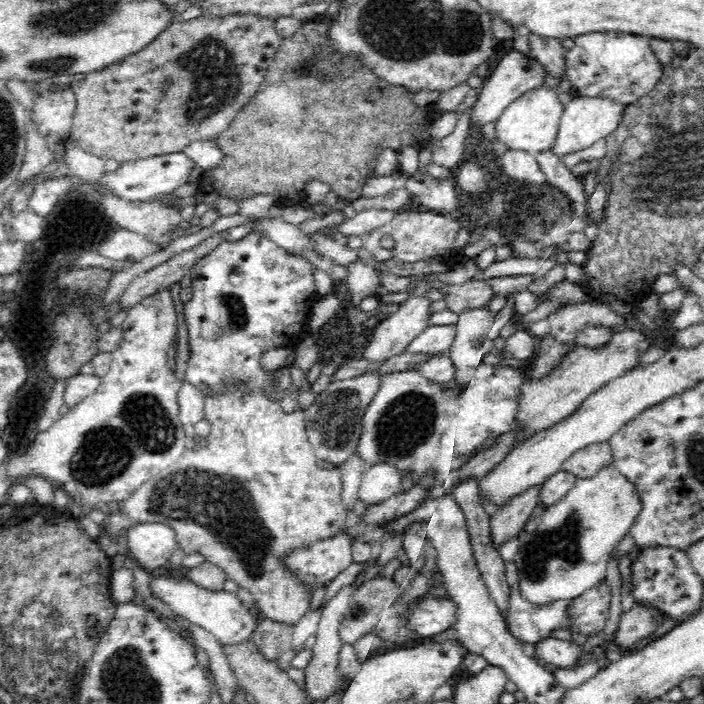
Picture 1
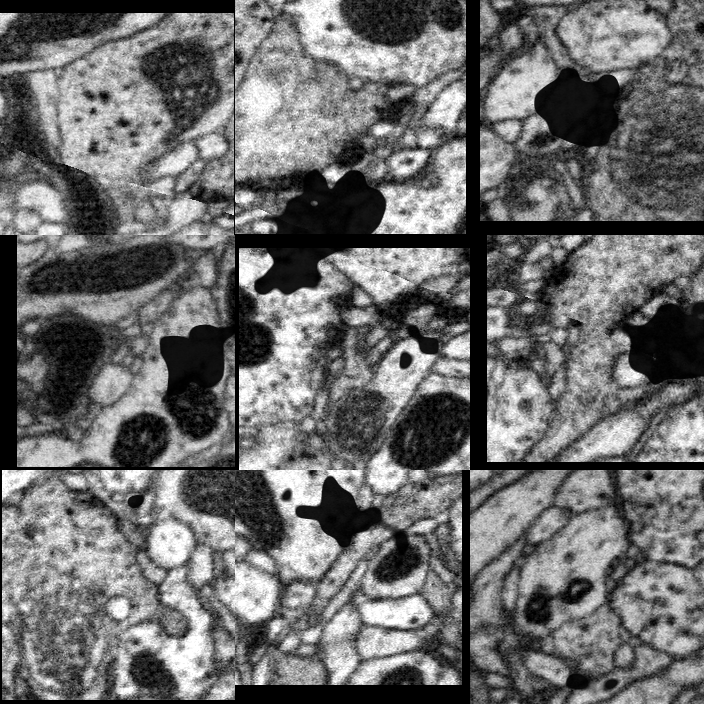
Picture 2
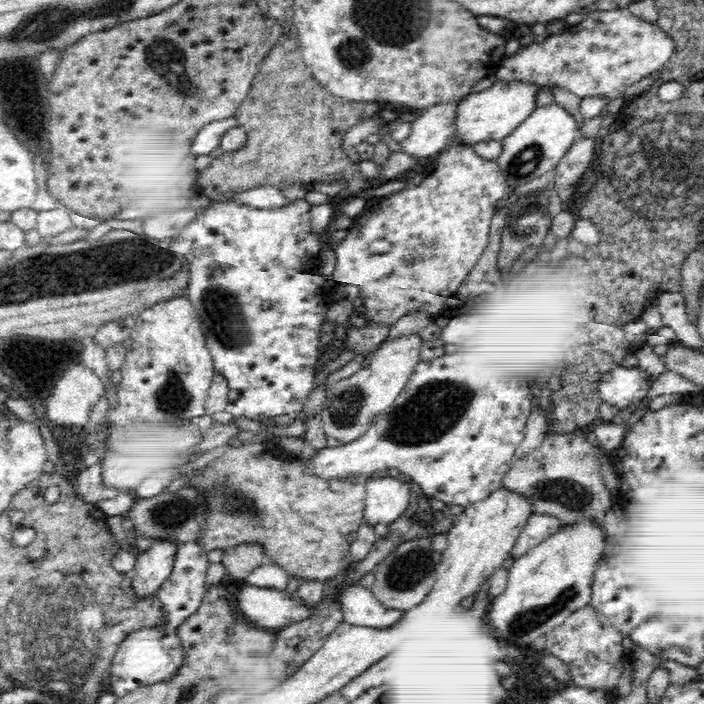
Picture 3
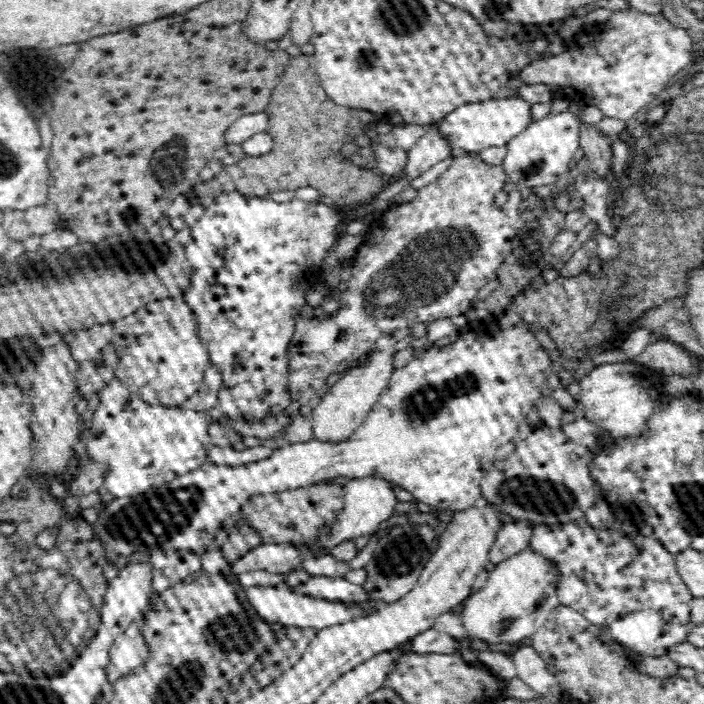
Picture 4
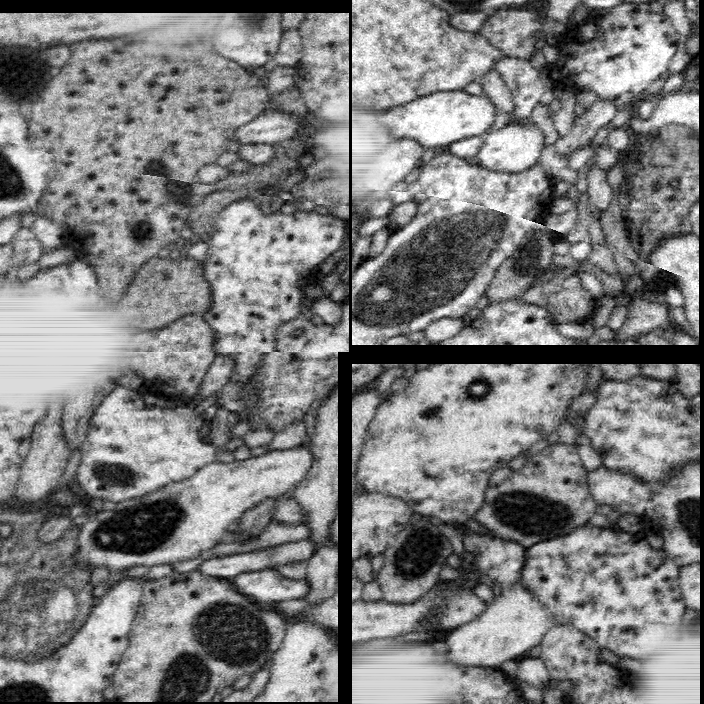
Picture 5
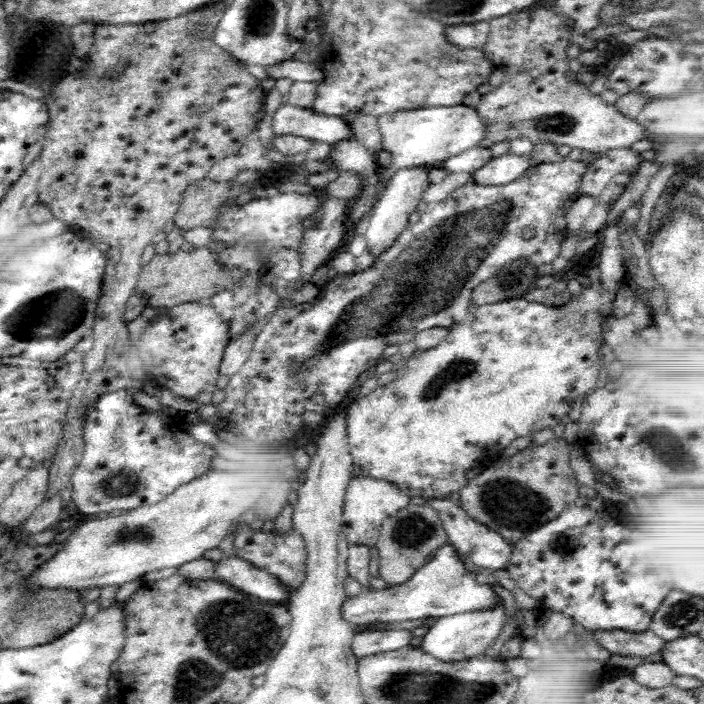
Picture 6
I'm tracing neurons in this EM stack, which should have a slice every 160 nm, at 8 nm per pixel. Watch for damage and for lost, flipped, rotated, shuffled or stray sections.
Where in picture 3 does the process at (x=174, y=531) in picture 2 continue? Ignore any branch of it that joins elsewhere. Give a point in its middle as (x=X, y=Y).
(x=153, y=568)

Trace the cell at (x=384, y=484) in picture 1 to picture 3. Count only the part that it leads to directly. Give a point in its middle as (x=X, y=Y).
(x=387, y=499)

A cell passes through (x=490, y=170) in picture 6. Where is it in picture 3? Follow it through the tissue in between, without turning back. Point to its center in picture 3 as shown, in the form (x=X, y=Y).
(x=538, y=146)

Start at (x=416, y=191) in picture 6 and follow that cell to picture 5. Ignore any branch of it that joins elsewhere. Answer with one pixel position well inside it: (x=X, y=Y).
(x=390, y=167)

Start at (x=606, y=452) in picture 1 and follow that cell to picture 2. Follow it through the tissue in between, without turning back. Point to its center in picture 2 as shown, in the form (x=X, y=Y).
(x=590, y=488)

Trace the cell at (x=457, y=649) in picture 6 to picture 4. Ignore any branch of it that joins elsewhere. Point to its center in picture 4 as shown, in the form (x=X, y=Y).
(x=522, y=592)

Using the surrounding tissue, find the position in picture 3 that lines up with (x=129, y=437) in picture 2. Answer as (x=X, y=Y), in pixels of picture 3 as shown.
(x=109, y=437)

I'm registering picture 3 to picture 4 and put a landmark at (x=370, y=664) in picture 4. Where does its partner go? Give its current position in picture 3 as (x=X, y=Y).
(x=383, y=667)

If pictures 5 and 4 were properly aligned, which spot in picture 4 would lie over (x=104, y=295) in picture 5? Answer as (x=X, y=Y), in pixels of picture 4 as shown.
(x=96, y=280)

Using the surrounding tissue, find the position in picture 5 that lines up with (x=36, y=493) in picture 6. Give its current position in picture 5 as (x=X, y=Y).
(x=33, y=493)

